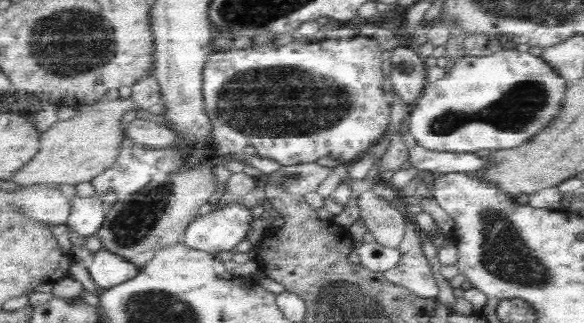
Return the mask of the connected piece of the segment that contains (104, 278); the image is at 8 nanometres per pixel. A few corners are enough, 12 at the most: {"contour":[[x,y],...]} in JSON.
{"contour":[[100,249],[84,262],[100,291],[133,278],[141,267]]}

